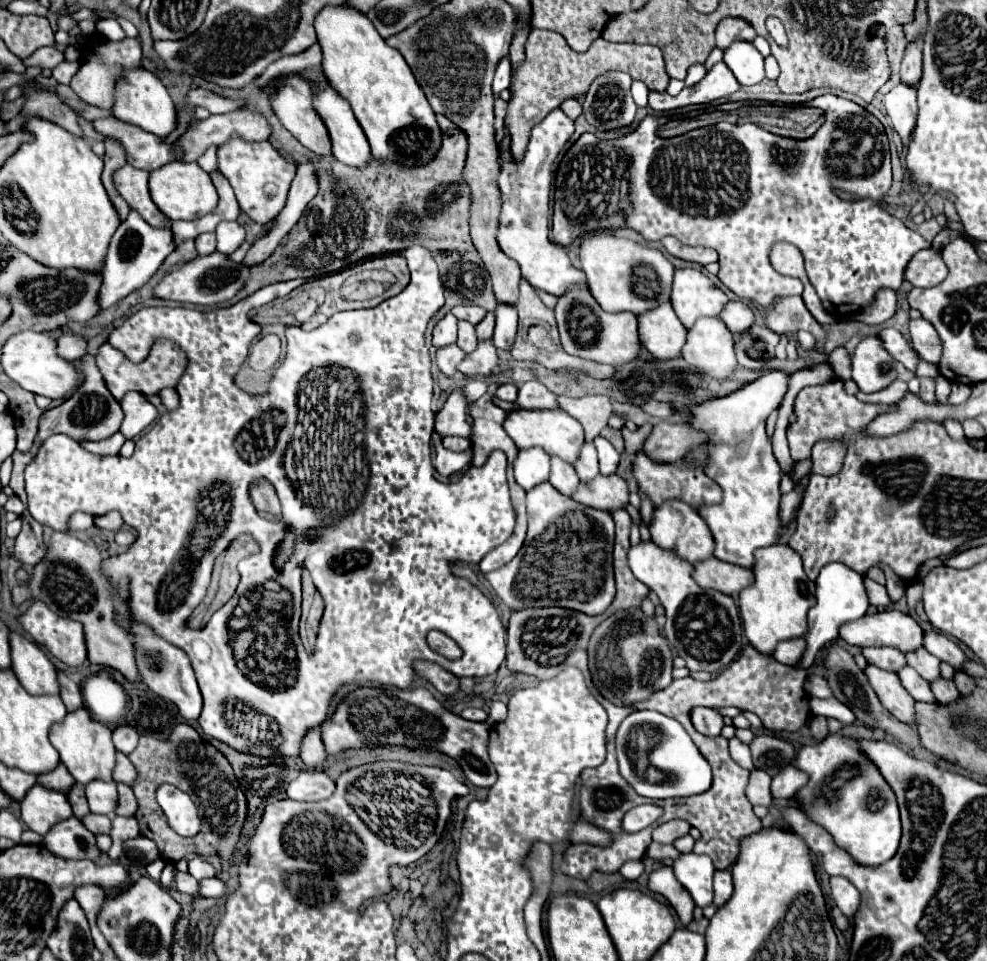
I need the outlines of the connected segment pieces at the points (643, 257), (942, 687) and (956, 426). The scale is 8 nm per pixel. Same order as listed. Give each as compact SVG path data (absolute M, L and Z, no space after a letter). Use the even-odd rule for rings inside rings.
M597 230L583 234L579 258L593 298L607 312L641 314L669 300L675 268L659 250L629 238L617 238L607 230Z
M937 678L937 680L929 682L929 686L931 686L931 692L935 694L937 702L941 702L941 704L945 704L945 702L953 702L953 700L957 700L957 696L959 696L959 692L957 692L953 680Z
M945 418L945 428L947 428L947 432L949 432L949 436L951 438L955 438L955 440L961 440L961 438L965 438L965 434L963 434L963 428L961 428L961 424L959 424L959 420L951 420L951 418Z

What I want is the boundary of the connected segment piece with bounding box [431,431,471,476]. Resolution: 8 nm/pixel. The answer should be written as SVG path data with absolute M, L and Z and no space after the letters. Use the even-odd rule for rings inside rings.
M433 431L431 434L432 443L435 450L435 460L433 460L433 468L441 474L441 476L451 476L457 472L463 472L469 468L469 456L471 450L467 452L451 452L447 448L443 448L442 439Z

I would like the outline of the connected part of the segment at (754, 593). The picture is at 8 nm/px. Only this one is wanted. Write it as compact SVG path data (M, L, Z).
M773 544L755 552L753 564L755 582L739 594L739 614L747 640L763 654L771 654L777 642L799 638L807 630L807 610L816 603L815 583L803 572L803 564L797 552L789 546Z

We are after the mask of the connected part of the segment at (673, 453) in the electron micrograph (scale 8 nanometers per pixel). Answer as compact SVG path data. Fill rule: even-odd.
M657 422L643 442L641 450L647 458L651 458L657 464L677 462L681 460L689 448L701 446L705 442L705 434L695 434L691 426L685 422L669 424L669 422Z

